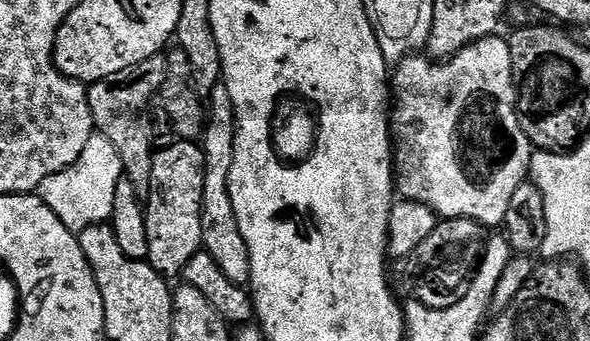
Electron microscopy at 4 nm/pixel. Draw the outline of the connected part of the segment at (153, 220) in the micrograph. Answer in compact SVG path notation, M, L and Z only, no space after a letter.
M173 141L170 147L153 157L153 187L149 190L145 220L147 221L148 263L166 277L180 276L187 261L202 250L201 206L203 205L203 151L193 141Z

